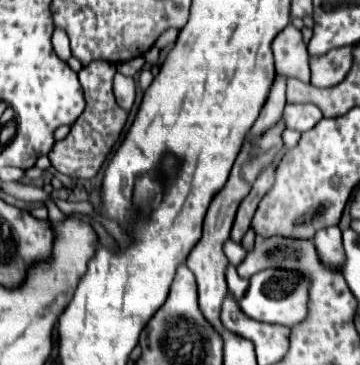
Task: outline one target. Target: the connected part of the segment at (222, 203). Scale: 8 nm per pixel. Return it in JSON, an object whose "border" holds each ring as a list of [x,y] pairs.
{"border":[[[280,122],[278,126],[274,126],[272,130],[268,130],[268,134],[264,134],[264,138],[260,138],[260,142],[256,142],[256,146],[248,146],[248,150],[242,148],[242,152],[238,154],[238,158],[234,162],[234,168],[230,172],[230,178],[228,178],[226,186],[214,196],[214,200],[212,200],[212,204],[208,208],[208,214],[204,218],[204,234],[198,240],[198,244],[192,248],[192,252],[188,254],[188,260],[186,260],[186,266],[196,276],[196,284],[198,284],[198,306],[200,306],[204,318],[212,324],[212,328],[218,334],[224,332],[224,326],[220,322],[220,310],[222,310],[222,302],[228,296],[226,278],[224,278],[228,260],[226,260],[226,256],[222,252],[222,244],[230,238],[230,228],[232,228],[232,222],[234,222],[238,204],[248,196],[248,192],[250,192],[250,188],[252,188],[254,180],[256,180],[256,174],[260,174],[260,170],[268,162],[272,162],[272,158],[282,150],[282,138],[280,138],[282,130],[284,130],[284,122]]]}

